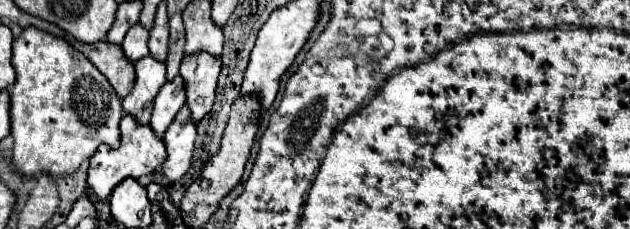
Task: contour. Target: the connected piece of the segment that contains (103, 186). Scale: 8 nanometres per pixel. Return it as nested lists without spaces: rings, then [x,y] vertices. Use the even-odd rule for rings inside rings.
[[[130,115],[122,117],[120,123],[120,147],[118,149],[110,149],[110,147],[100,147],[100,151],[96,151],[96,155],[90,159],[90,167],[88,167],[88,191],[98,199],[98,201],[108,201],[108,197],[112,195],[112,189],[124,181],[126,177],[132,175],[132,179],[138,179],[142,175],[150,175],[154,173],[166,159],[166,147],[162,143],[162,139],[156,139],[152,135],[152,129],[146,127],[138,127],[140,123],[136,123]]]

